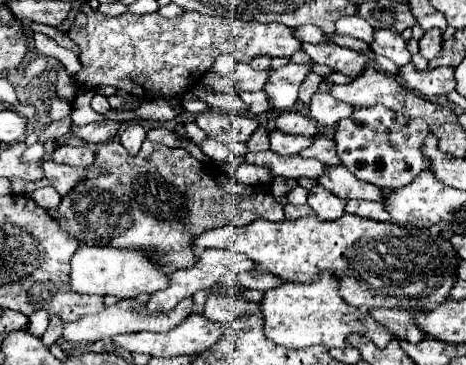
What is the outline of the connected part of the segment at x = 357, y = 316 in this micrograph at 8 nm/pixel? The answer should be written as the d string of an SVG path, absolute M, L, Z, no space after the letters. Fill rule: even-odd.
M330 273L318 275L312 283L282 283L282 287L264 291L258 305L262 311L264 335L288 349L302 349L318 343L324 347L346 347L346 337L350 333L366 335L378 347L384 347L392 339L392 333L370 319L364 311L354 309L340 299L338 281Z

